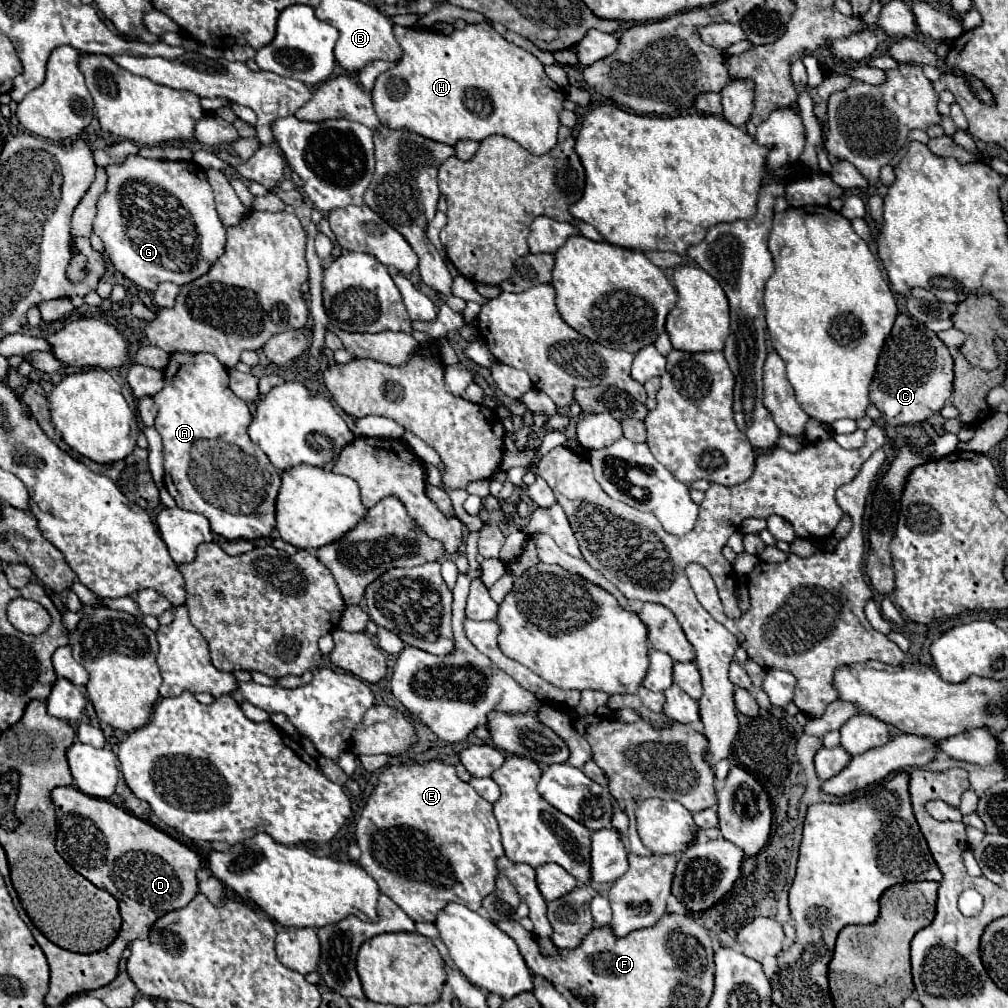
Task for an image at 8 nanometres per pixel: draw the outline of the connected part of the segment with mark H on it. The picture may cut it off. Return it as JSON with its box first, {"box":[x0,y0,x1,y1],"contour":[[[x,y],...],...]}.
{"box":[371,23,565,155],"contour":[[[487,23],[467,25],[463,31],[455,29],[451,35],[401,25],[395,25],[393,33],[403,49],[403,57],[393,69],[377,77],[371,91],[375,113],[385,127],[409,129],[445,145],[455,145],[463,139],[483,141],[489,135],[503,135],[517,141],[533,155],[545,155],[557,145],[557,129],[561,125],[559,111],[563,109],[565,93],[545,75],[543,63],[537,57],[505,41]]]}

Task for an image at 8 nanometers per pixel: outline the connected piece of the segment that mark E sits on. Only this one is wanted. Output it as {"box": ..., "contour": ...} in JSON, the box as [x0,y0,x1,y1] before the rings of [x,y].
{"box":[357,761,503,923],"contour":[[[439,761],[383,769],[357,821],[357,843],[361,847],[359,865],[377,881],[379,891],[393,899],[413,921],[427,923],[433,923],[437,911],[449,901],[479,911],[481,901],[493,891],[497,877],[495,861],[503,855],[493,805],[479,797],[469,783],[461,781],[453,765]]]}

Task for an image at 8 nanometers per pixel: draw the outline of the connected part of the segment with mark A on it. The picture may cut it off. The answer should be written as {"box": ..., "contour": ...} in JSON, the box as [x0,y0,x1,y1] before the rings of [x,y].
{"box":[153,353,281,541],"contour":[[[211,353],[171,355],[165,369],[165,387],[153,399],[159,409],[155,429],[163,439],[163,483],[169,495],[177,501],[177,507],[205,515],[211,523],[211,531],[229,541],[255,541],[271,537],[275,529],[275,501],[281,487],[281,477],[267,455],[251,443],[247,435],[251,411],[247,403],[229,389],[227,369],[217,361],[217,357]]]}

